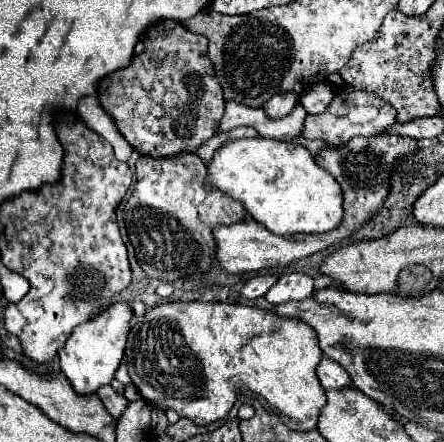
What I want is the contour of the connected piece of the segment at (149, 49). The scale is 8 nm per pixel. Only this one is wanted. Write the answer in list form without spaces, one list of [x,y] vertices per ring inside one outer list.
[[[158,21],[146,29],[142,43],[146,45],[142,55],[136,55],[126,69],[114,71],[98,83],[98,101],[102,109],[112,115],[120,133],[138,153],[154,159],[166,159],[184,151],[192,153],[202,147],[204,141],[216,135],[224,115],[222,87],[214,75],[212,61],[208,59],[208,39],[204,35],[186,31],[182,23]]]

